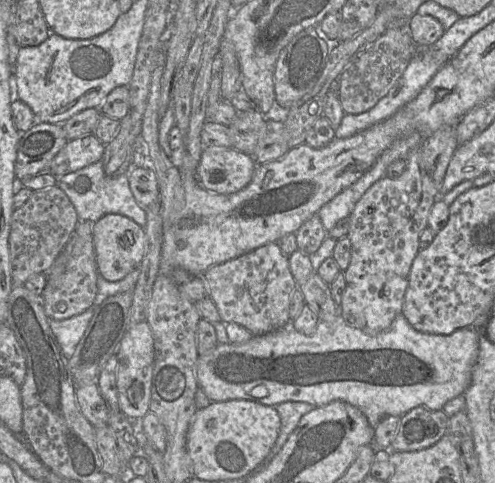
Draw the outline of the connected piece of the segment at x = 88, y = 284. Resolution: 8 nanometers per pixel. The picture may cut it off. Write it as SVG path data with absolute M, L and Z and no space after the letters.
M79 221L71 239L65 246L65 251L69 255L69 262L60 279L60 285L50 287L46 283L42 298L45 313L49 319L68 319L83 313L93 304L97 293L97 278L99 275L93 243L93 223L91 221Z

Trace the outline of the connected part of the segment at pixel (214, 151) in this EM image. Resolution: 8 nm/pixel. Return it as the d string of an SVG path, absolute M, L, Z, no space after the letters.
M208 147L201 154L196 176L206 191L229 195L245 188L255 169L251 155L234 148Z

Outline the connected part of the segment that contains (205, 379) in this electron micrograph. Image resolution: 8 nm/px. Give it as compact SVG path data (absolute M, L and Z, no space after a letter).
M338 309L334 319L319 321L311 334L298 332L289 325L253 335L242 344L218 343L208 353L199 356L196 377L200 388L212 402L246 399L276 406L287 401L301 401L320 407L342 401L360 410L375 428L387 416L402 417L419 406L442 410L449 400L463 395L471 382L478 352L479 335L474 327L459 329L450 335L428 334L413 328L402 314L387 329L366 333L347 325Z

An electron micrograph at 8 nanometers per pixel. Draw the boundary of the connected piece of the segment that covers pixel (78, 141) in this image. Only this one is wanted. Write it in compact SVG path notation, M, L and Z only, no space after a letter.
M93 133L69 140L53 158L48 171L60 177L102 161L104 148L105 144Z

